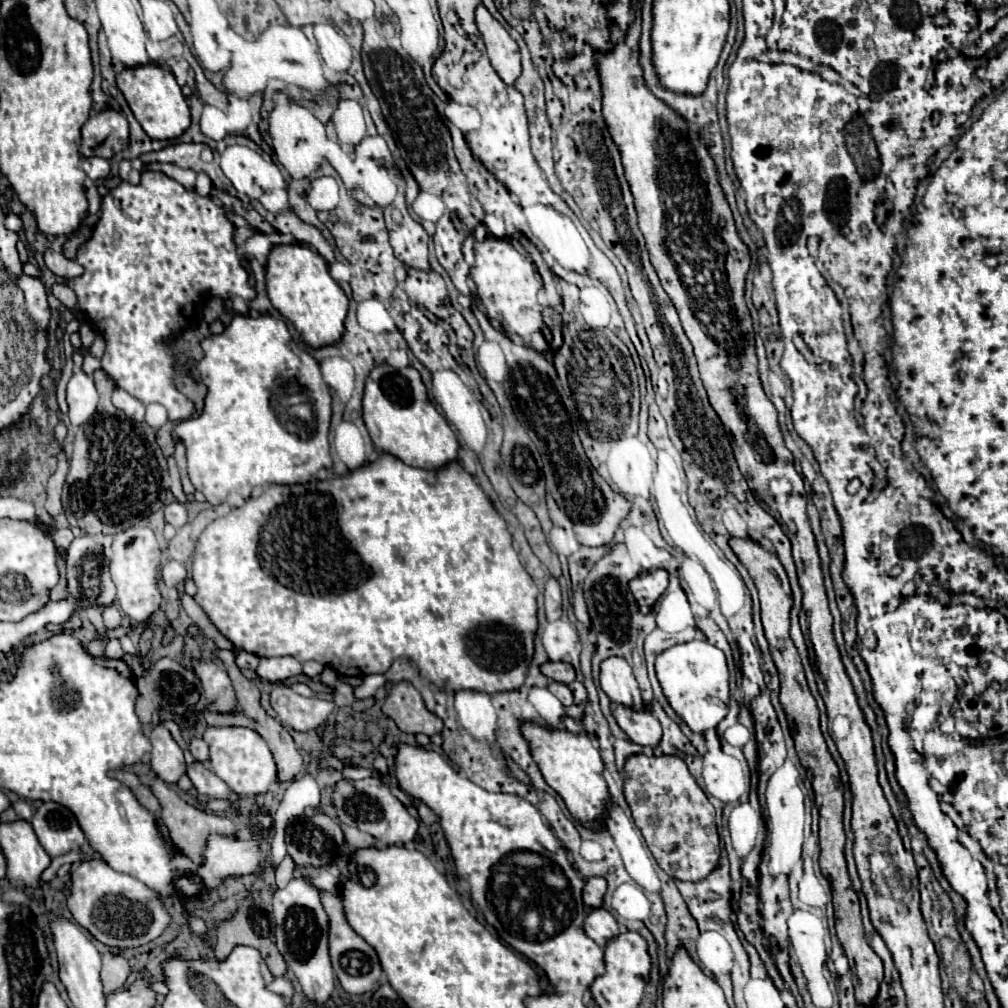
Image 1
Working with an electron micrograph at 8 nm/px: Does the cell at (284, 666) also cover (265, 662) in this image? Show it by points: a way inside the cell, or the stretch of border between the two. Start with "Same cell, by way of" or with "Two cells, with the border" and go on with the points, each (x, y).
Same cell, by way of (275, 669)

